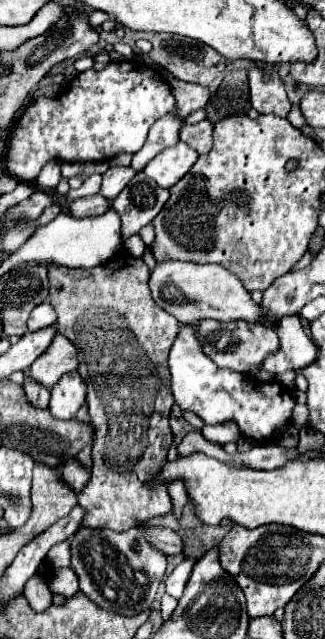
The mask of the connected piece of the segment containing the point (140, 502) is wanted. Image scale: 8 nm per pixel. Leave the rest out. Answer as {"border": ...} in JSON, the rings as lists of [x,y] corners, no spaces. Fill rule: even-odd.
{"border":[[[121,250],[109,262],[87,270],[87,274],[85,270],[83,274],[77,274],[77,270],[57,264],[49,266],[49,302],[57,312],[57,332],[79,350],[77,370],[87,384],[87,406],[91,426],[95,430],[93,474],[83,492],[77,494],[79,504],[87,512],[83,520],[83,526],[87,528],[111,528],[115,532],[125,532],[149,518],[173,514],[173,502],[167,492],[169,484],[147,486],[147,482],[163,470],[167,452],[173,444],[173,432],[169,428],[173,394],[169,388],[167,356],[177,338],[179,322],[153,302],[147,282],[147,264],[127,250]]]}

